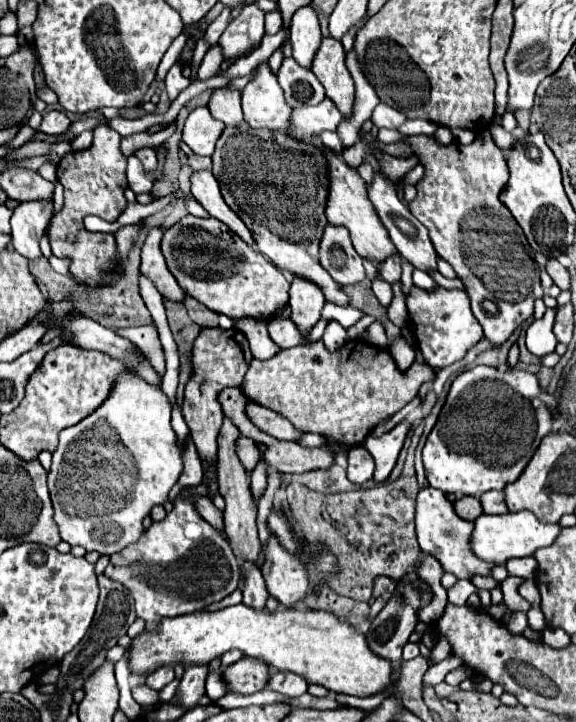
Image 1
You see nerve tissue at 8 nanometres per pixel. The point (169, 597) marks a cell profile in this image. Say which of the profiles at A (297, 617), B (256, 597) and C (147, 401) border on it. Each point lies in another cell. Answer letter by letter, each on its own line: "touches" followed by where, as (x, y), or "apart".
A: touches (180, 615)
B: touches (241, 569)
C: touches (128, 545)

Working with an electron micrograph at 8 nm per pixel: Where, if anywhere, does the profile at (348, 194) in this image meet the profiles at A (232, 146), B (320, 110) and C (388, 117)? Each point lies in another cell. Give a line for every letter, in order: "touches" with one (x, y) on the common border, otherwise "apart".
A: touches (329, 185)
B: apart
C: apart

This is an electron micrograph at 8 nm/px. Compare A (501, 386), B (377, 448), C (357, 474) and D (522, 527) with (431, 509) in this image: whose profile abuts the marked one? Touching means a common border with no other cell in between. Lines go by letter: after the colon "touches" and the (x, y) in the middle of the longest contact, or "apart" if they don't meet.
A: touches (438, 489)
B: apart
C: apart
D: touches (472, 549)

